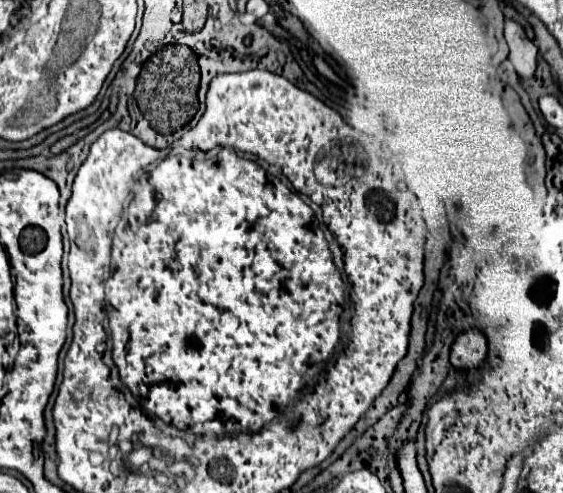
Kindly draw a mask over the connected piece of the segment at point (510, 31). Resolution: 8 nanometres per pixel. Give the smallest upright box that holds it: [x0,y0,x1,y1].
[505,19,537,77]

